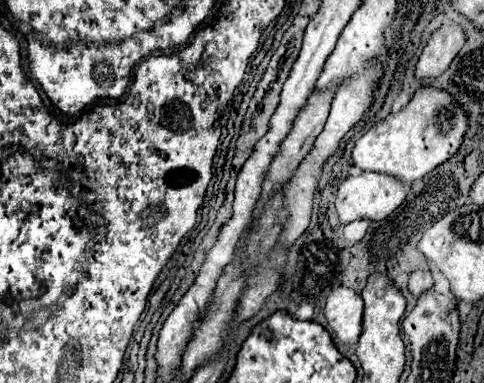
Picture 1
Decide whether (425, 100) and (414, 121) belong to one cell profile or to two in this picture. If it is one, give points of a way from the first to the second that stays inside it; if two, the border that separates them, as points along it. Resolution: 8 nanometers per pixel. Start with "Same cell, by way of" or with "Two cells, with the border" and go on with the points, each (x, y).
Same cell, by way of (428, 115)

